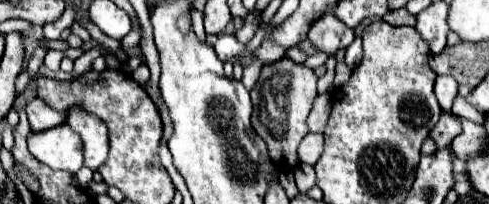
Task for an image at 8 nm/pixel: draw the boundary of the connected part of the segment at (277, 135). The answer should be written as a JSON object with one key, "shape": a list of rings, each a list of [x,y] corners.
{"shape":[[[281,57],[261,69],[257,83],[251,89],[253,101],[253,115],[251,125],[255,133],[267,143],[269,157],[281,169],[295,167],[297,159],[297,145],[307,135],[307,115],[311,111],[313,99],[317,97],[317,75],[313,69],[307,69],[301,63],[295,63],[289,57]]]}

